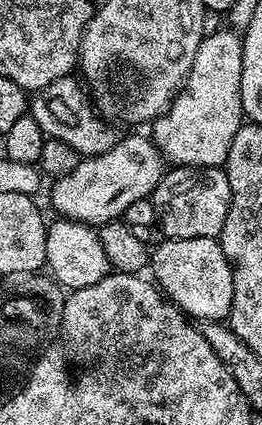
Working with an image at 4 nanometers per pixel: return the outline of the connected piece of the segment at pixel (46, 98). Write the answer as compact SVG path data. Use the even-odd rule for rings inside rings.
M72 76L54 80L54 84L50 84L45 90L35 91L30 98L30 113L34 120L38 120L38 128L42 128L47 137L70 144L70 148L74 148L77 154L85 158L110 152L110 148L114 148L118 140L117 127L101 118L89 105L85 87Z

